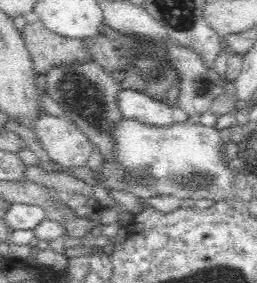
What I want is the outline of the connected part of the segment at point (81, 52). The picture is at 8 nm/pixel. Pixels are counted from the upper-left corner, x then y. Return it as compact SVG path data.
M29 17L21 33L36 74L44 74L63 62L91 60L81 39L53 33L37 19Z

